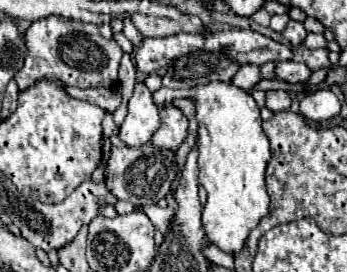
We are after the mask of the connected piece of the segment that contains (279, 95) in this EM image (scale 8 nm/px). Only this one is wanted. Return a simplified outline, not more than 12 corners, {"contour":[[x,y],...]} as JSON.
{"contour":[[269,90],[267,108],[287,110],[291,98],[285,90]]}

